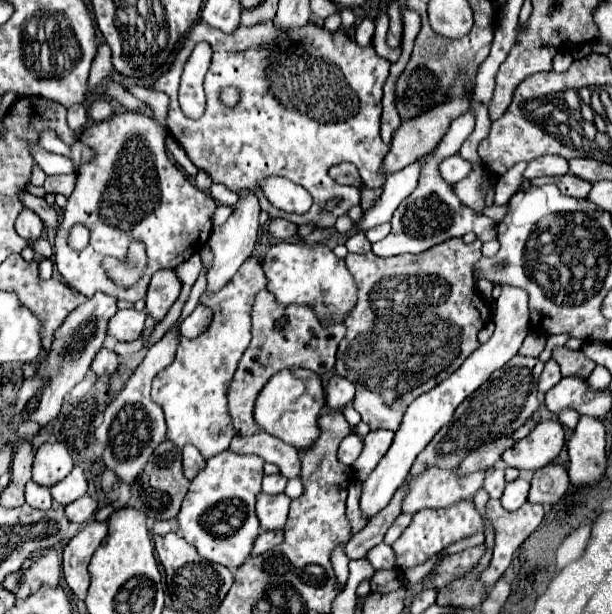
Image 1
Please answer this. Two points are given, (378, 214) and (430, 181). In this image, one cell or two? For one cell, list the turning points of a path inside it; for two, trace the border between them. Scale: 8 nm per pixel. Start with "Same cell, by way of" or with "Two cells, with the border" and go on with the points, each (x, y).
Two cells, with the border (391, 222), (398, 205), (401, 205), (402, 201), (409, 197), (410, 193), (418, 186), (426, 157)

